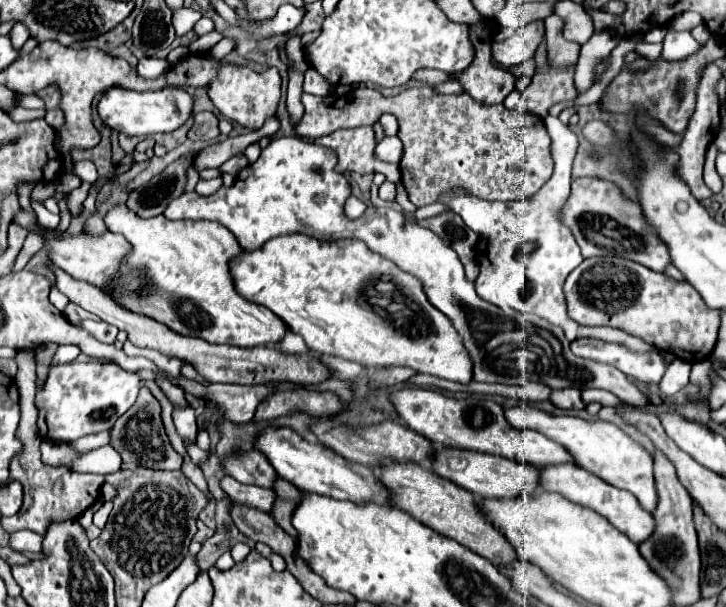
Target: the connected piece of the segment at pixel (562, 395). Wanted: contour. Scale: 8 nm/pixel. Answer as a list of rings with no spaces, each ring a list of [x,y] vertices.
[[[567,387],[565,391],[553,391],[551,403],[559,409],[585,409],[579,387]]]

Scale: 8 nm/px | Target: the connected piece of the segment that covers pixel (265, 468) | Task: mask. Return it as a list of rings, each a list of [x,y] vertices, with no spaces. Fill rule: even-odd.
[[[259,451],[227,457],[227,459],[223,459],[221,465],[225,467],[227,475],[235,477],[239,483],[251,483],[251,485],[273,489],[273,485],[277,481],[277,471]]]

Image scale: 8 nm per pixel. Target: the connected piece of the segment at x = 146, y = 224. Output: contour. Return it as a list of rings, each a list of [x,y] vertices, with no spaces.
[[[115,207],[105,215],[105,225],[111,233],[121,233],[133,245],[131,259],[127,259],[127,263],[123,265],[123,279],[119,279],[113,295],[113,299],[125,305],[129,311],[159,319],[161,323],[167,323],[167,327],[179,331],[181,335],[201,337],[207,343],[225,343],[235,347],[275,345],[289,331],[281,323],[281,319],[275,317],[267,307],[255,305],[237,293],[229,261],[235,257],[235,253],[243,253],[243,249],[235,235],[221,223],[169,221],[163,215],[141,219],[127,207]]]

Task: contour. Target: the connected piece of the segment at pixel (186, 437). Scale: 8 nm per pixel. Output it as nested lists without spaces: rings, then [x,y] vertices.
[[[193,407],[187,409],[173,409],[173,421],[177,427],[177,433],[181,435],[183,441],[193,441],[197,437],[197,411]]]

